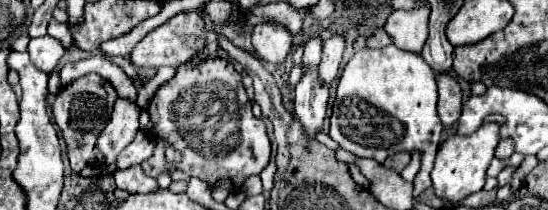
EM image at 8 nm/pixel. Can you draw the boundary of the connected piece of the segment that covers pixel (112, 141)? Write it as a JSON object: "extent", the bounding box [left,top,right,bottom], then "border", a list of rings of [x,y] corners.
{"extent":[98,98,140,176],"border":[[[118,98],[114,104],[114,112],[110,124],[98,136],[98,146],[104,154],[104,164],[100,166],[102,176],[108,176],[116,170],[116,156],[134,140],[138,132],[138,116],[140,110],[134,102]]]}

